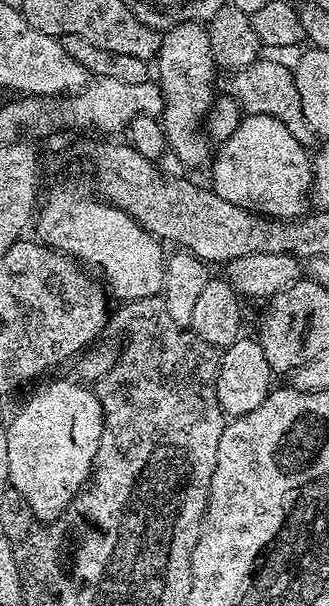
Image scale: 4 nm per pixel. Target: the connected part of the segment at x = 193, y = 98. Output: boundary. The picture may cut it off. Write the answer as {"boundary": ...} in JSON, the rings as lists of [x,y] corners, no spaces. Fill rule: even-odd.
{"boundary":[[[179,22],[159,39],[159,75],[157,81],[163,93],[163,113],[161,121],[167,137],[169,150],[183,162],[184,167],[208,165],[213,154],[213,146],[206,133],[195,134],[213,105],[217,86],[211,83],[211,73],[217,67],[213,60],[213,48],[209,48],[207,27],[202,22]]]}

